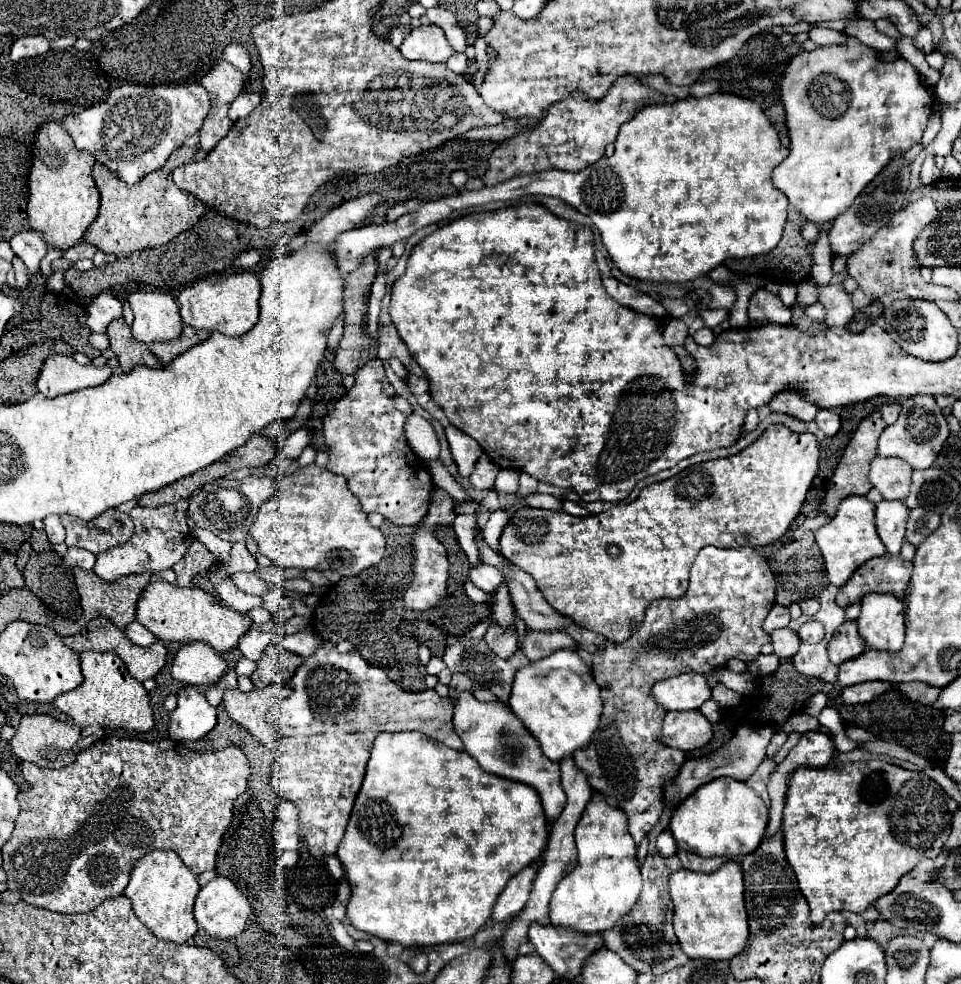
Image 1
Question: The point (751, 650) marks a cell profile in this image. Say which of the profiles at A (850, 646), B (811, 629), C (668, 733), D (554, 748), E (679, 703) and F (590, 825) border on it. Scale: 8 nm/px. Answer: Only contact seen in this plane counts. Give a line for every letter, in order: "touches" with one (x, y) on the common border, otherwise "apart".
A: apart
B: apart
C: touches (662, 742)
D: touches (601, 716)
E: touches (667, 678)
F: touches (627, 826)

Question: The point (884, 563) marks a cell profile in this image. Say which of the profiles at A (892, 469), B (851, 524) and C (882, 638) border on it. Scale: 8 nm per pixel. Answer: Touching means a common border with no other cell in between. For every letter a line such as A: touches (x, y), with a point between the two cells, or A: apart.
A: apart
B: touches (858, 568)
C: touches (880, 592)

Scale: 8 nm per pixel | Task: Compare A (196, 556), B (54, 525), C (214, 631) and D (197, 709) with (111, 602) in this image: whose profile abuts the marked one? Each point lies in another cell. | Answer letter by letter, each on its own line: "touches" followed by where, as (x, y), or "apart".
A: apart
B: apart
C: touches (140, 597)
D: apart

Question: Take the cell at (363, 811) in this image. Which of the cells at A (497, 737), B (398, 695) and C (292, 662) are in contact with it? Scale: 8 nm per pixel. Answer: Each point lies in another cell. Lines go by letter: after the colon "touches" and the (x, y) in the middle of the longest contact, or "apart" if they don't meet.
A: touches (512, 780)
B: touches (368, 761)
C: apart

